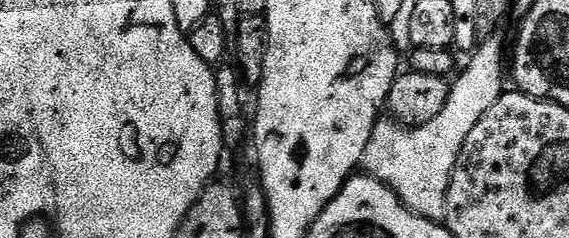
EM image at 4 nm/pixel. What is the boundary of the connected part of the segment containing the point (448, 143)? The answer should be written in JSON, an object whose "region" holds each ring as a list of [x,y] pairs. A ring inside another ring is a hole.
{"region":[[[486,38],[472,52],[473,64],[452,80],[447,105],[443,105],[443,113],[439,113],[435,121],[427,121],[422,127],[406,127],[392,118],[381,117],[371,133],[371,141],[367,141],[364,170],[380,183],[387,184],[410,211],[424,219],[444,220],[447,189],[463,141],[467,141],[471,129],[479,125],[483,113],[502,97],[501,86],[505,79],[507,83],[507,43],[505,47],[504,41],[497,38]]]}

